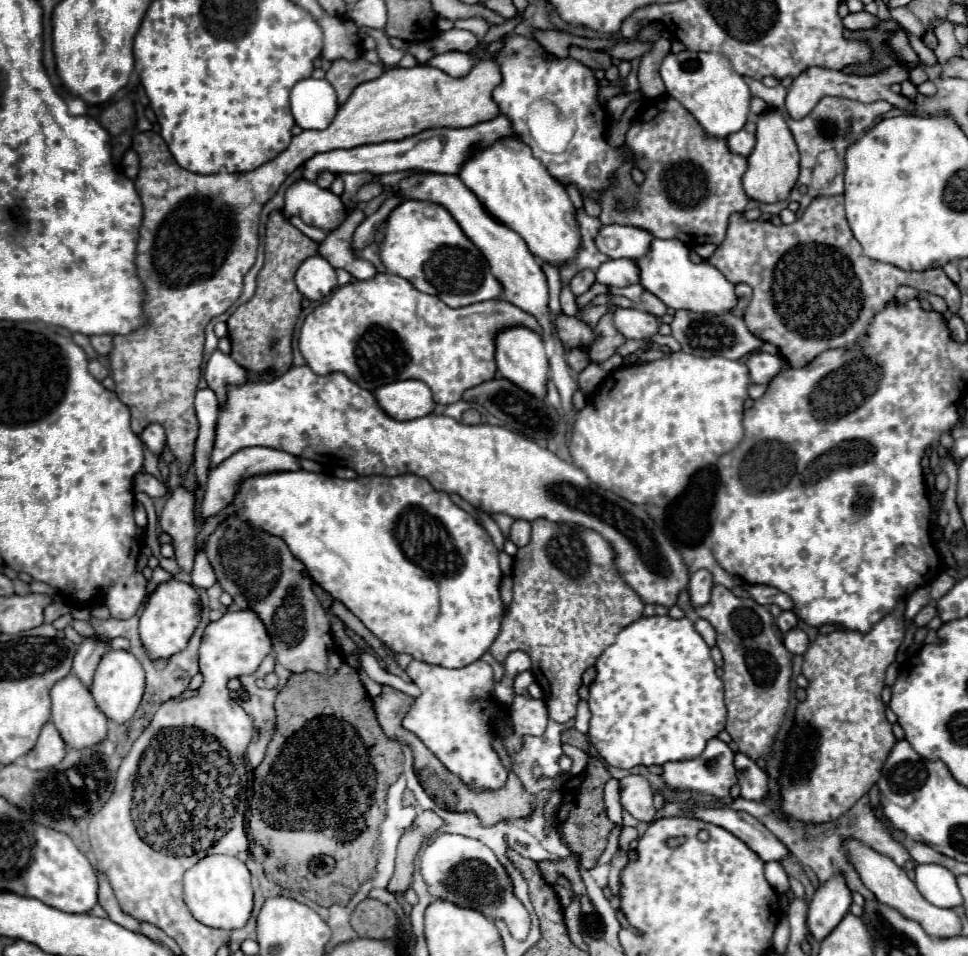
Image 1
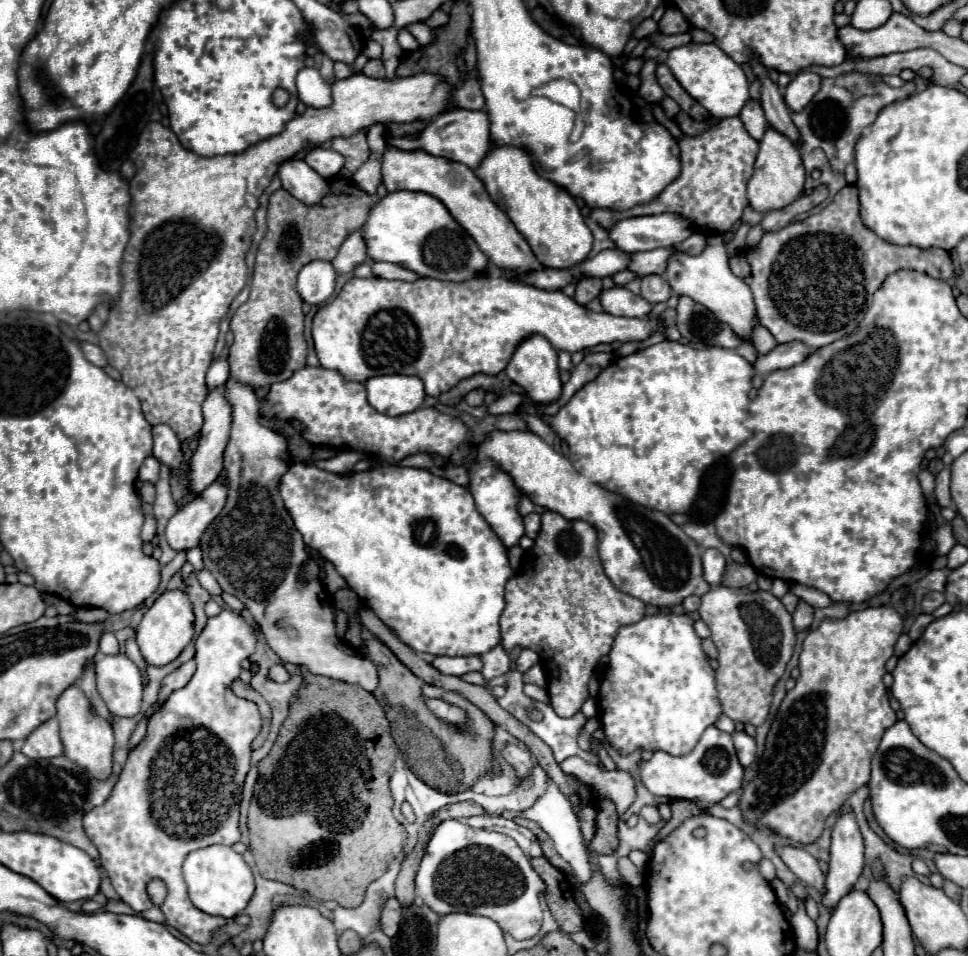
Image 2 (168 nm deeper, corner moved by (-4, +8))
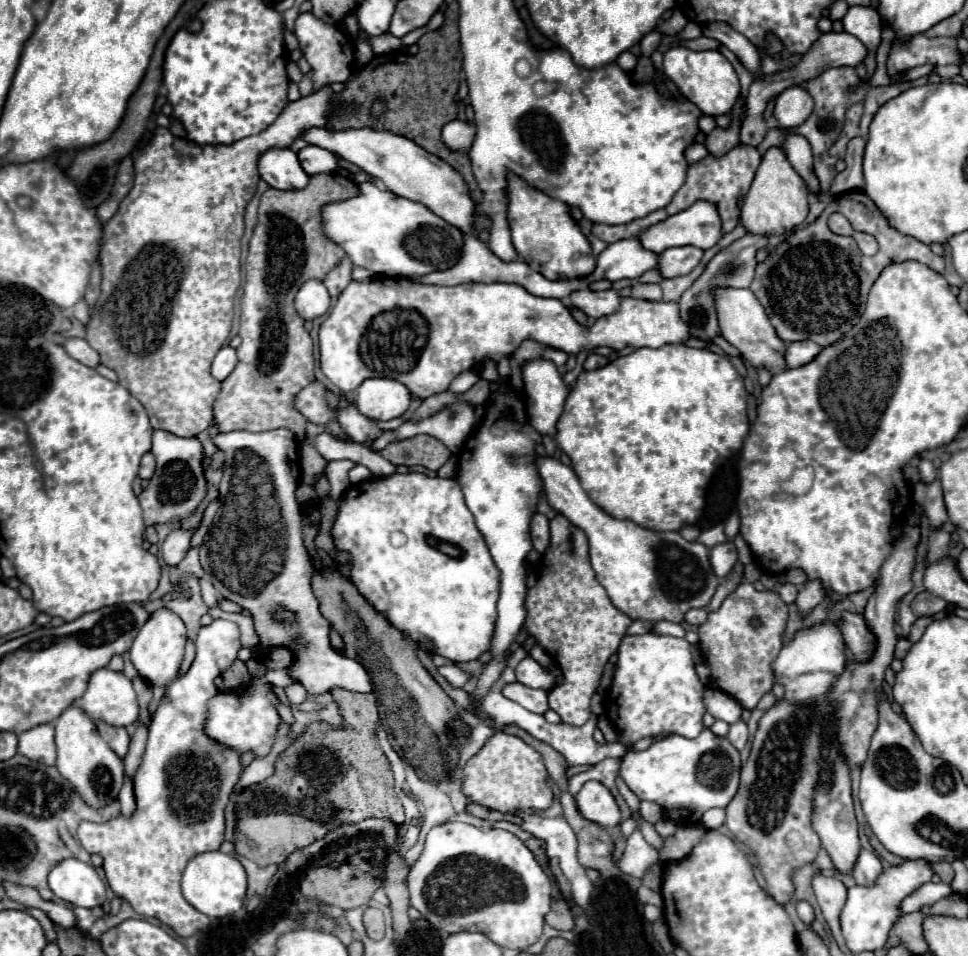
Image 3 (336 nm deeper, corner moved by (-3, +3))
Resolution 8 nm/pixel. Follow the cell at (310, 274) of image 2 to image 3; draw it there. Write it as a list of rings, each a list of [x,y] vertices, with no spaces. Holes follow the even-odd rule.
[[[307,280],[297,296],[295,296],[295,310],[303,320],[313,320],[323,316],[331,304],[331,296],[321,280]]]

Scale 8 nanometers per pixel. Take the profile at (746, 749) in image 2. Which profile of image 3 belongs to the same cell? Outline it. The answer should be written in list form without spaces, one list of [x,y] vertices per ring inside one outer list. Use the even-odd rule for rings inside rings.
[[[739,720],[737,724],[731,724],[727,738],[731,740],[731,744],[733,744],[737,750],[743,750],[743,748],[745,748],[745,744],[747,744],[747,740],[749,740],[747,724],[745,724],[743,720]]]

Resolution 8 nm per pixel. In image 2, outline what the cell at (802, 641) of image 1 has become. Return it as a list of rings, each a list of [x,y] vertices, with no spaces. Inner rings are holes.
[[[800,599],[796,611],[792,613],[792,617],[794,617],[794,629],[796,629],[796,631],[808,629],[808,627],[812,625],[812,615],[814,615],[814,607]]]

